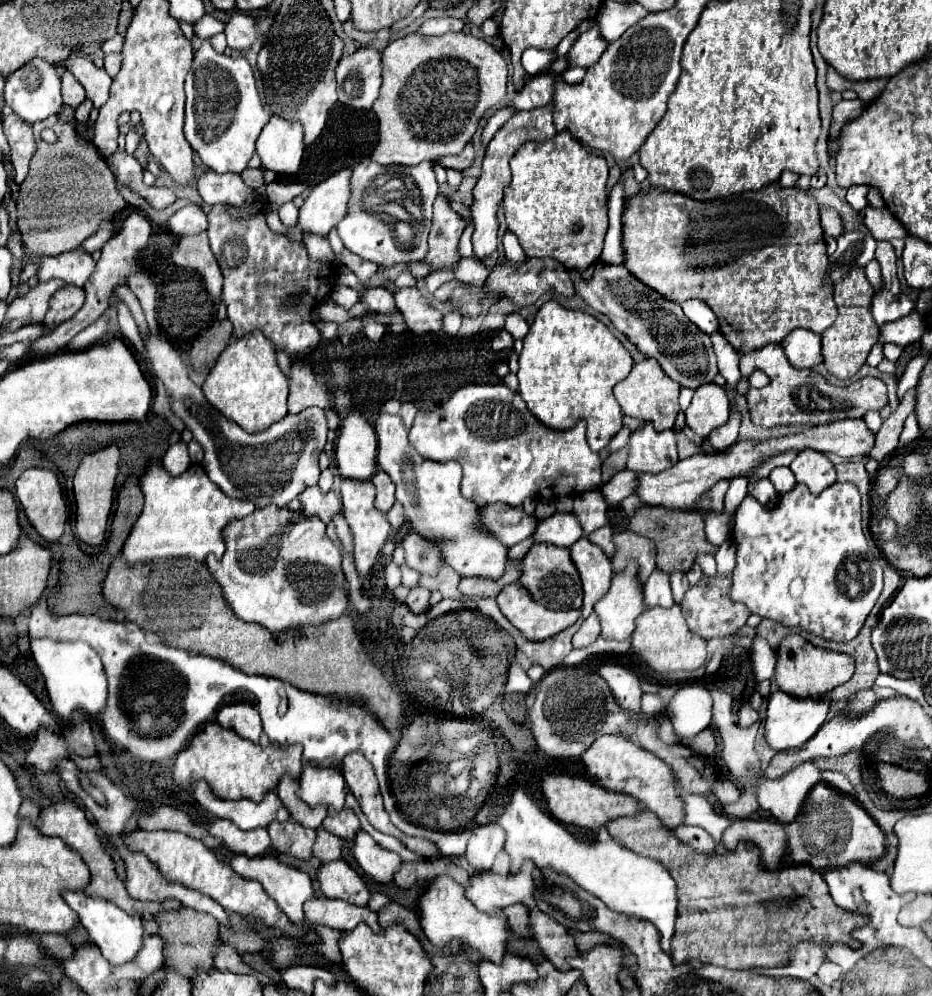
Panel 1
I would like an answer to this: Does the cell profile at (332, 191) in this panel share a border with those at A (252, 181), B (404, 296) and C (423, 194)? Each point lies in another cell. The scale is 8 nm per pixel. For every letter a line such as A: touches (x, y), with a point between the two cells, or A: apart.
A: apart
B: apart
C: touches (348, 198)

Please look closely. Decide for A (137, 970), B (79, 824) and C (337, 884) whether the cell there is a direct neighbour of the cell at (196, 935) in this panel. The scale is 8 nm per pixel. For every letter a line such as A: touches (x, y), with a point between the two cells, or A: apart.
A: touches (162, 941)
B: touches (168, 910)
C: apart

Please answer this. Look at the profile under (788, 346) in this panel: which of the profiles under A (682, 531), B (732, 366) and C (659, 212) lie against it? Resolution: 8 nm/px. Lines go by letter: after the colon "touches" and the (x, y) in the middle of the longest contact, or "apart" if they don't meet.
A: apart
B: apart
C: touches (800, 327)

